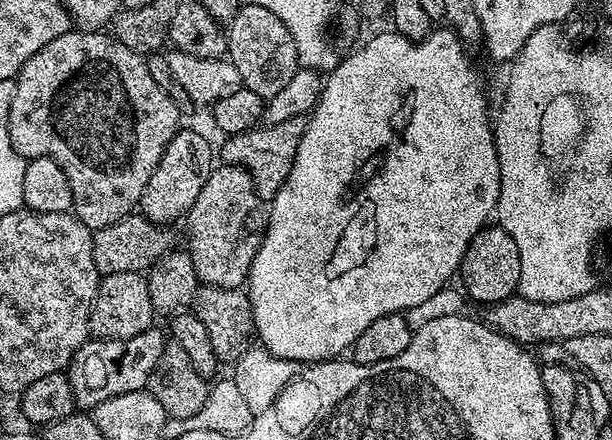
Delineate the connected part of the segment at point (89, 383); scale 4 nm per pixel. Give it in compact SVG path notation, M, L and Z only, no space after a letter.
M152 326L146 332L136 334L136 338L123 340L103 340L91 338L81 344L70 359L68 375L75 405L82 410L93 410L100 402L116 398L120 394L143 391L150 383L150 375L160 362L167 337L162 336L158 326Z

